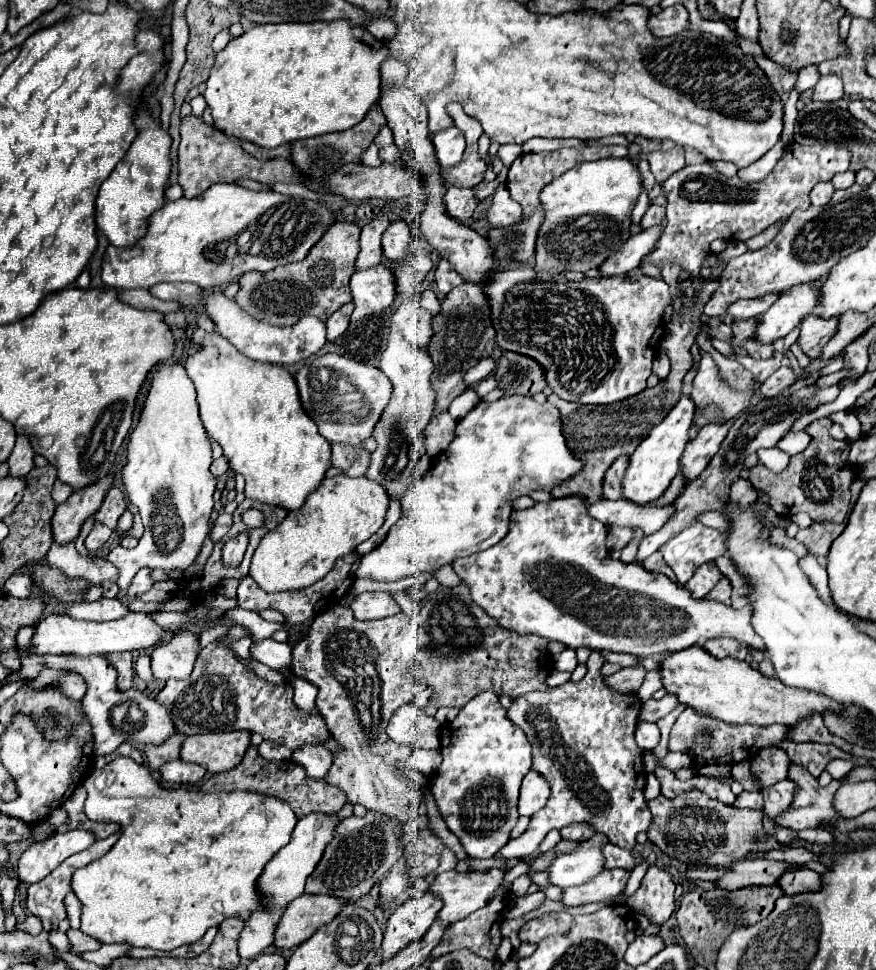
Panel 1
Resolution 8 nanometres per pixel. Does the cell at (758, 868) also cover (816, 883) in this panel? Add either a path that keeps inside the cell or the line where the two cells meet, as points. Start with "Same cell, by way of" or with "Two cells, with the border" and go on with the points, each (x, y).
Two cells, with the border (777, 885), (777, 881), (779, 880), (779, 877), (783, 876), (783, 873), (794, 871), (795, 869), (803, 867)

